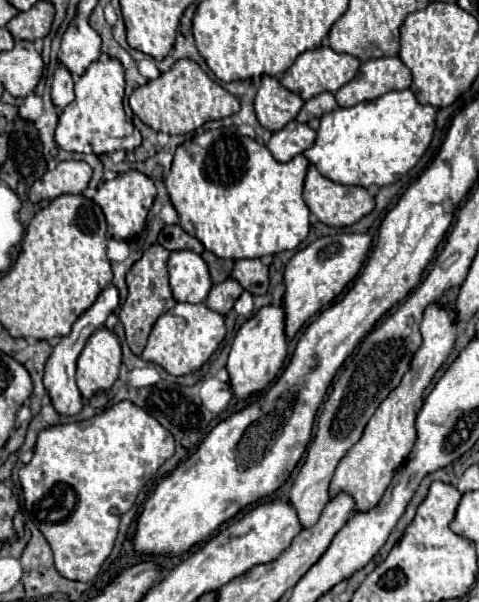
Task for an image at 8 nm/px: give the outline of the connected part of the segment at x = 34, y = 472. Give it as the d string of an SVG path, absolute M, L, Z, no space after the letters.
M129 400L109 406L89 420L53 424L39 432L31 462L19 470L19 482L23 486L29 518L47 538L61 576L89 582L99 574L103 562L113 550L121 516L135 504L145 482L151 480L159 466L173 454L175 440L169 430L165 430L149 412Z

